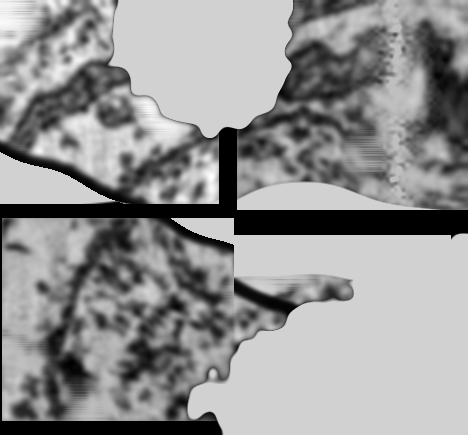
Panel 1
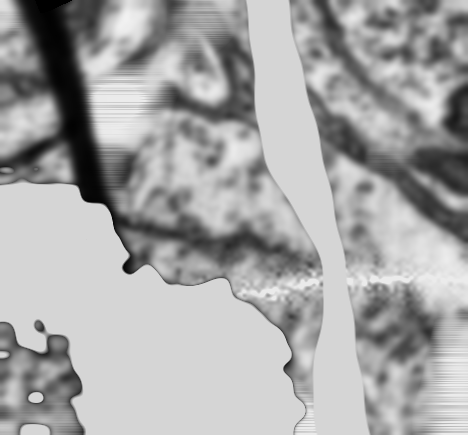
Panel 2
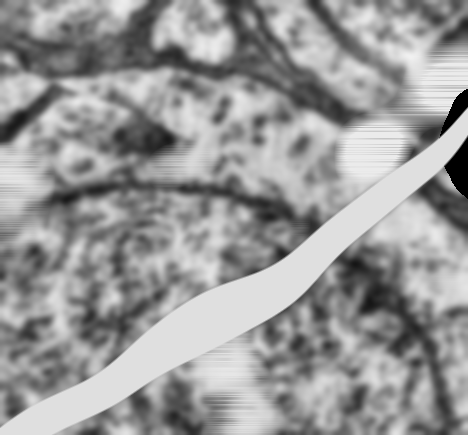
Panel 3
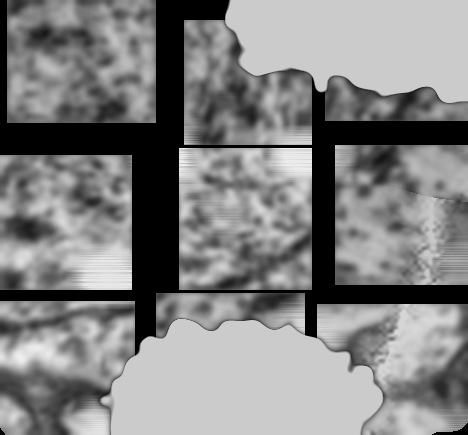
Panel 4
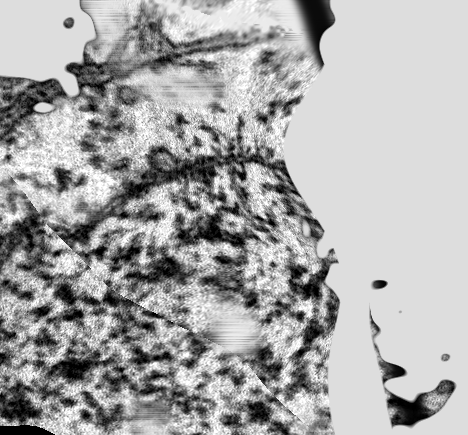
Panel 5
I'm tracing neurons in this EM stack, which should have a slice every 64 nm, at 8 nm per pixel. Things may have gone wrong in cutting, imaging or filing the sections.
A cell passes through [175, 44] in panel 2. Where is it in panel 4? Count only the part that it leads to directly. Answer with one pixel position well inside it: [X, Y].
[427, 339]

